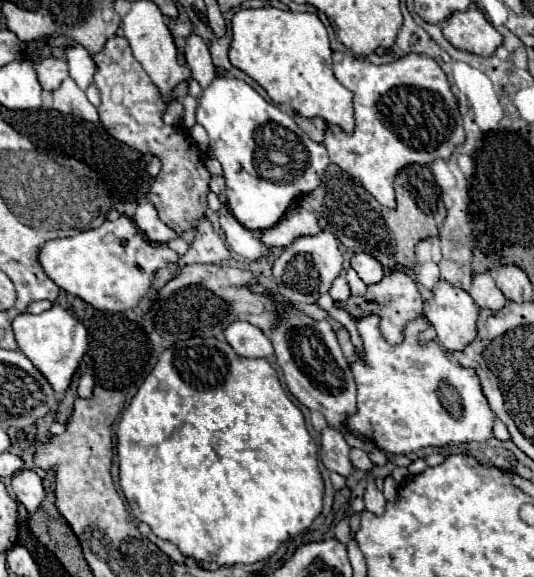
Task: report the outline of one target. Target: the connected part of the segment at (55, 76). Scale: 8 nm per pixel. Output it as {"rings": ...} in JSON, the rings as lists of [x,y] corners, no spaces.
{"rings":[[[54,57],[39,58],[33,62],[35,71],[37,71],[37,79],[43,87],[43,91],[53,93],[61,81],[69,76],[68,65],[66,61]]]}

